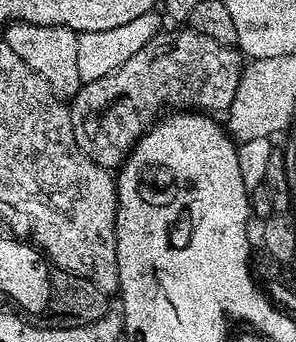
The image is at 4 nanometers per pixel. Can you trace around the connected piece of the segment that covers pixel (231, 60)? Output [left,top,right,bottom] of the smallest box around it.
[71,28,246,167]

